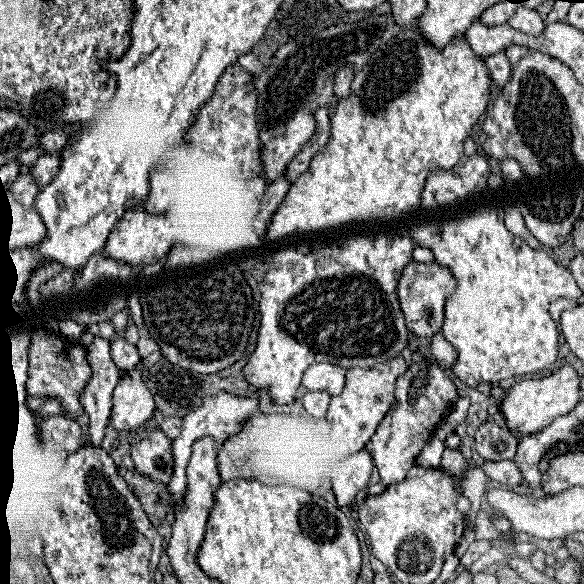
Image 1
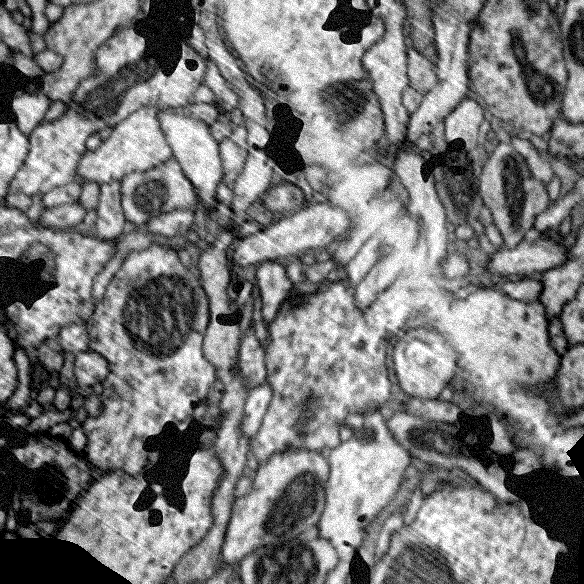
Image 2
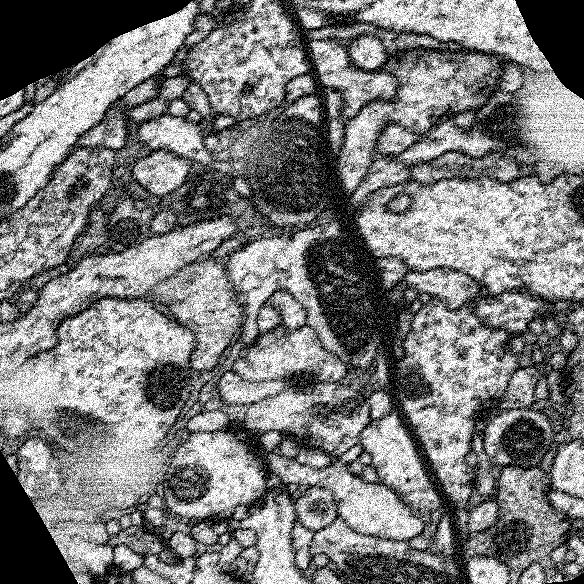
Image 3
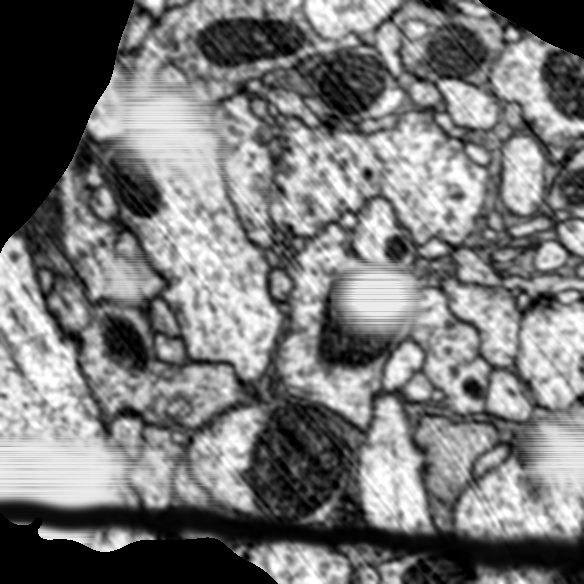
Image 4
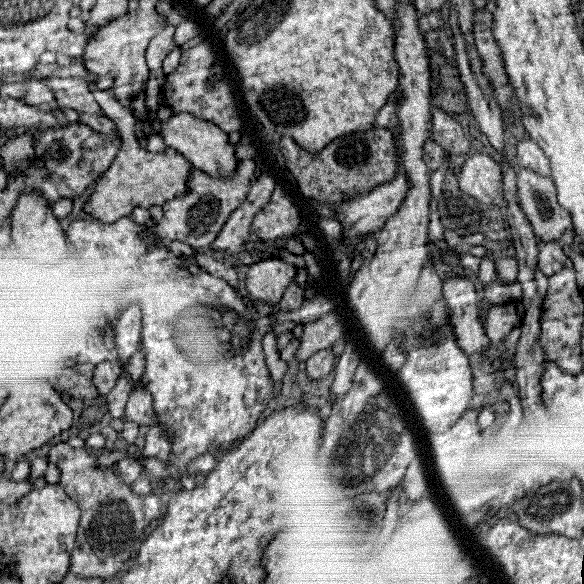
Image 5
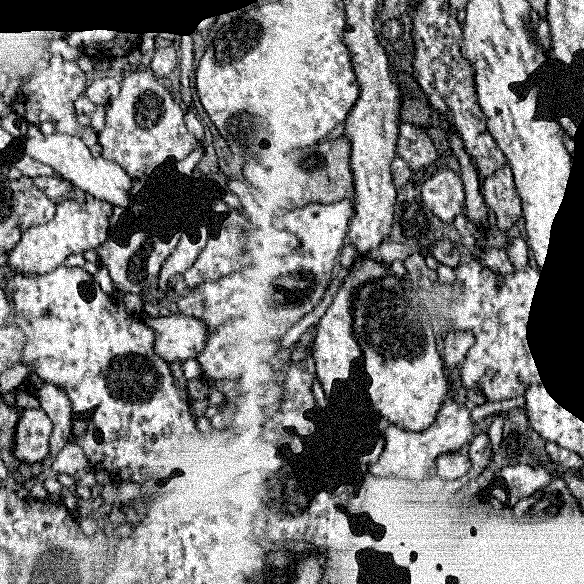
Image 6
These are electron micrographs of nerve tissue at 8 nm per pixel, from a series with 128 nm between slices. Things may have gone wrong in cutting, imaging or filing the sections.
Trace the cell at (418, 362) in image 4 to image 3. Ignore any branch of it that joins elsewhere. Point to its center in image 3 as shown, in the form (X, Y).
(293, 314)

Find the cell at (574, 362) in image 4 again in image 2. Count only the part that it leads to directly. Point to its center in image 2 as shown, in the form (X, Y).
(137, 68)

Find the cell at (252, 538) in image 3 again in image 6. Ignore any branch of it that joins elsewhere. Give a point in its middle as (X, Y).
(49, 96)

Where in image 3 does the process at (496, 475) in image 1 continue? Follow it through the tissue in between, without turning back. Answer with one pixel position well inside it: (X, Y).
(301, 538)

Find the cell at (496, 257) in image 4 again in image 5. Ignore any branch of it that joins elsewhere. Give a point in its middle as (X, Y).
(100, 123)

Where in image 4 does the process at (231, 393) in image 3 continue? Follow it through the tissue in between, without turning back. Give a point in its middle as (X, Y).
(502, 397)

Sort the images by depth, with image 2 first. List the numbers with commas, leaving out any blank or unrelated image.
2, 5, 6, 3, 1, 4

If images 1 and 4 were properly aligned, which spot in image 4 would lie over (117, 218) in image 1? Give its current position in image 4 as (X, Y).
(120, 497)

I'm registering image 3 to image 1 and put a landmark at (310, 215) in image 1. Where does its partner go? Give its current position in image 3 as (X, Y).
(421, 203)

